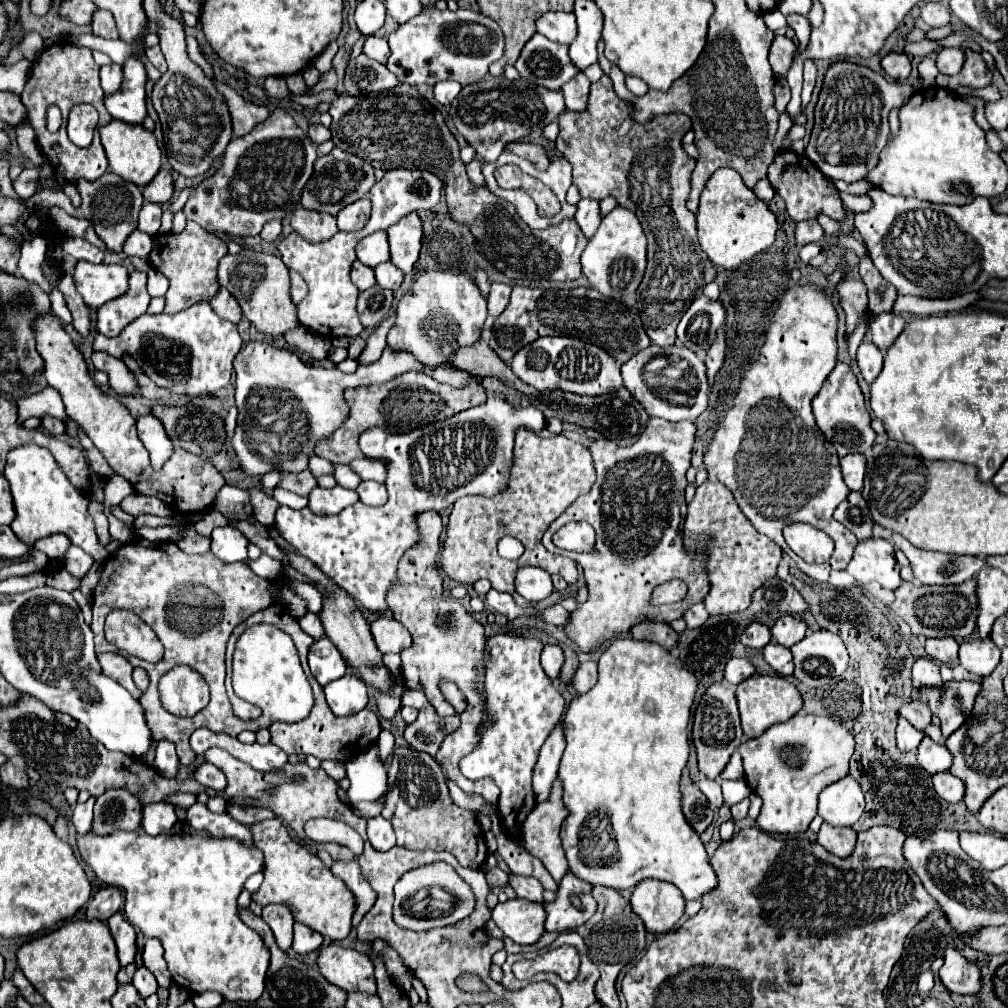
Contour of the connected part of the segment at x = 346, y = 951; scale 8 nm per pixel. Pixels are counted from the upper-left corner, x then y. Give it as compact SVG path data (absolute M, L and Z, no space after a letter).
M323 944L319 958L319 972L335 986L341 986L345 992L367 992L375 994L375 976L373 964L367 954L361 954L353 948L343 948L337 944Z

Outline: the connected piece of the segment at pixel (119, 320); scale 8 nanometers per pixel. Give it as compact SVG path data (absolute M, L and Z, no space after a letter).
M135 270L133 274L129 274L127 294L103 304L97 310L97 316L99 316L97 332L107 338L119 336L127 324L131 324L135 318L147 312L149 300L151 296L147 292L147 274Z

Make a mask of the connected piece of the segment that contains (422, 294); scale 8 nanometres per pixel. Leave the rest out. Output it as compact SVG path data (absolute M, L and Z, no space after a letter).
M425 272L397 304L397 322L387 336L395 350L413 352L425 366L441 366L441 360L459 346L475 344L487 318L487 300L469 274Z

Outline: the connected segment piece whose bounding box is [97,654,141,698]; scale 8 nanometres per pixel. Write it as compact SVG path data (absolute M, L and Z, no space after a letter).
M99 654L97 660L99 660L103 672L105 672L109 678L117 680L131 696L141 698L141 690L137 690L133 678L131 678L133 666L127 662L125 656L117 656L117 654Z

